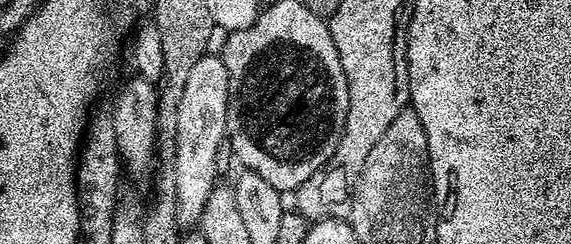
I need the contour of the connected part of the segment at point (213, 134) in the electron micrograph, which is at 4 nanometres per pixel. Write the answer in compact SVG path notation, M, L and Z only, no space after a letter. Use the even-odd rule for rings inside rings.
M220 55L201 56L199 62L195 62L194 68L191 69L187 86L183 89L183 98L179 100L179 122L175 130L175 158L171 162L177 195L178 225L196 225L203 214L203 206L207 206L207 198L211 198L213 189L218 187L217 155L219 146L227 140L225 127L227 126L228 97L227 66L223 66Z

